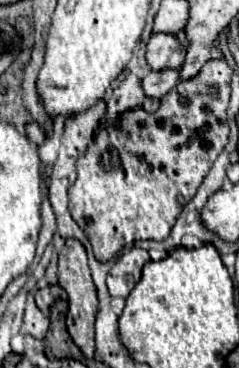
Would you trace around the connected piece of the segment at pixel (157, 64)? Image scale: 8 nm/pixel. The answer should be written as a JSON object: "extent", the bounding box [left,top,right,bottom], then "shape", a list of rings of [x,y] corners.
{"extent":[146,34,186,70],"shape":[[[152,34],[146,50],[146,60],[152,70],[180,68],[186,58],[186,48],[178,42],[174,34]]]}

